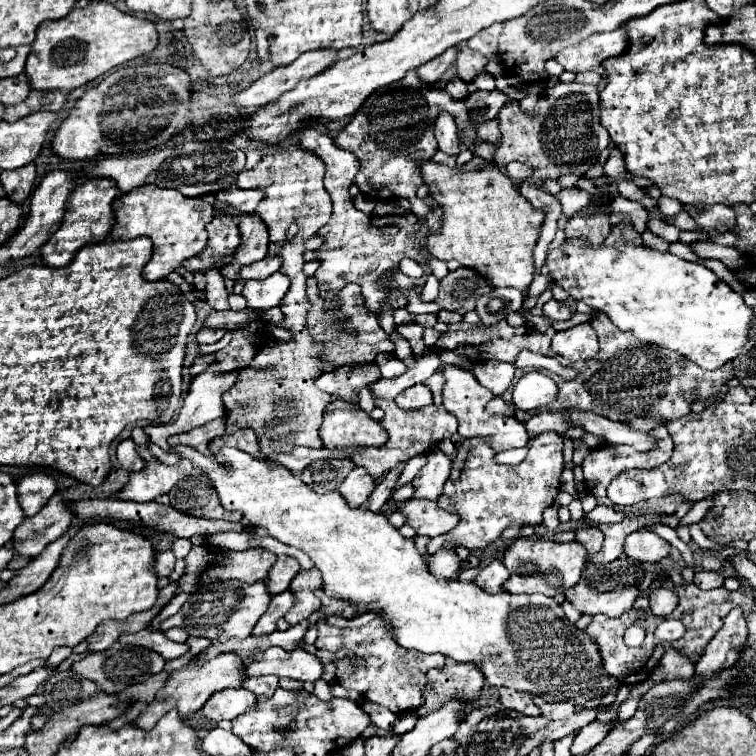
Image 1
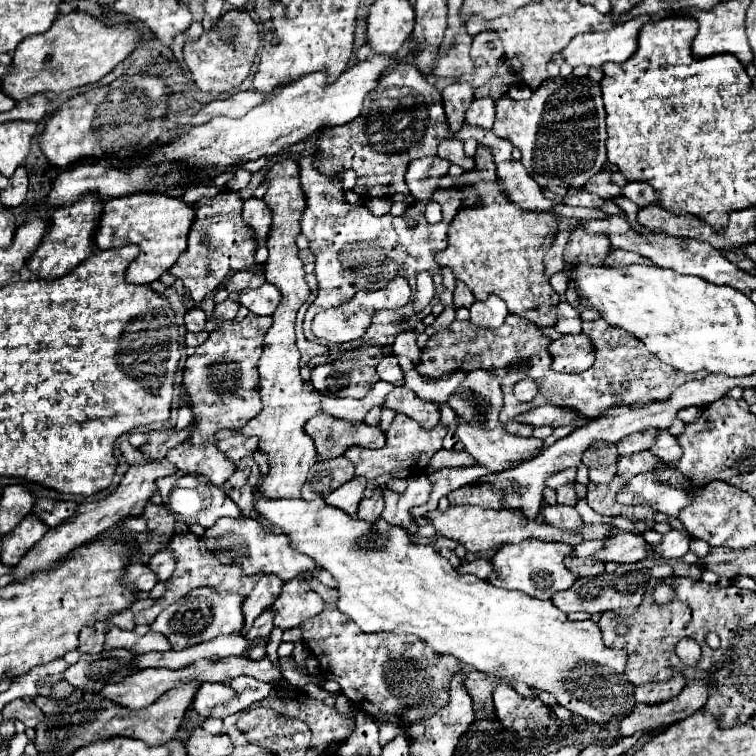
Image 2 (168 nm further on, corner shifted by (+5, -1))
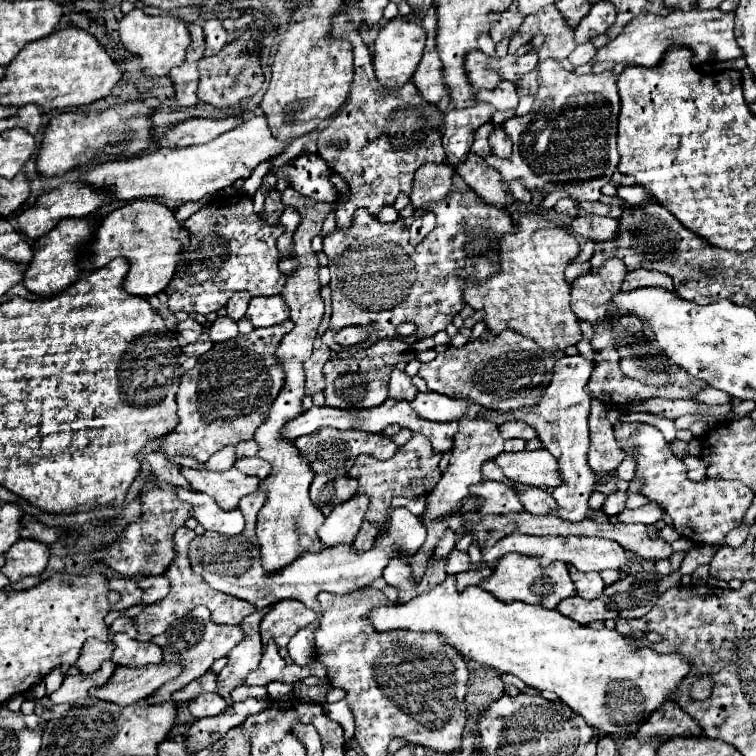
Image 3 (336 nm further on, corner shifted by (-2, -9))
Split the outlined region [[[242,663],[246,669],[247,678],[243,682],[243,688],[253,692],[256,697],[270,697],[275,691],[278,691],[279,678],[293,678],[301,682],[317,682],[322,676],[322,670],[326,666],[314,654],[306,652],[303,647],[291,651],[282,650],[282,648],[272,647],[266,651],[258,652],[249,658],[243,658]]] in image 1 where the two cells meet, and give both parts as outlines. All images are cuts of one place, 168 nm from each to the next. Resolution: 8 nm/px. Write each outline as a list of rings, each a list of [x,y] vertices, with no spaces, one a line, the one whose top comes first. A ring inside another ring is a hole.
[[[272,647],[258,652],[249,658],[243,658],[247,677],[274,675],[279,678],[293,678],[301,682],[317,682],[326,666],[314,654],[306,652],[303,647],[291,651]]]
[[[263,675],[258,677],[247,677],[243,682],[243,688],[253,692],[256,697],[270,697],[278,691],[279,676]]]

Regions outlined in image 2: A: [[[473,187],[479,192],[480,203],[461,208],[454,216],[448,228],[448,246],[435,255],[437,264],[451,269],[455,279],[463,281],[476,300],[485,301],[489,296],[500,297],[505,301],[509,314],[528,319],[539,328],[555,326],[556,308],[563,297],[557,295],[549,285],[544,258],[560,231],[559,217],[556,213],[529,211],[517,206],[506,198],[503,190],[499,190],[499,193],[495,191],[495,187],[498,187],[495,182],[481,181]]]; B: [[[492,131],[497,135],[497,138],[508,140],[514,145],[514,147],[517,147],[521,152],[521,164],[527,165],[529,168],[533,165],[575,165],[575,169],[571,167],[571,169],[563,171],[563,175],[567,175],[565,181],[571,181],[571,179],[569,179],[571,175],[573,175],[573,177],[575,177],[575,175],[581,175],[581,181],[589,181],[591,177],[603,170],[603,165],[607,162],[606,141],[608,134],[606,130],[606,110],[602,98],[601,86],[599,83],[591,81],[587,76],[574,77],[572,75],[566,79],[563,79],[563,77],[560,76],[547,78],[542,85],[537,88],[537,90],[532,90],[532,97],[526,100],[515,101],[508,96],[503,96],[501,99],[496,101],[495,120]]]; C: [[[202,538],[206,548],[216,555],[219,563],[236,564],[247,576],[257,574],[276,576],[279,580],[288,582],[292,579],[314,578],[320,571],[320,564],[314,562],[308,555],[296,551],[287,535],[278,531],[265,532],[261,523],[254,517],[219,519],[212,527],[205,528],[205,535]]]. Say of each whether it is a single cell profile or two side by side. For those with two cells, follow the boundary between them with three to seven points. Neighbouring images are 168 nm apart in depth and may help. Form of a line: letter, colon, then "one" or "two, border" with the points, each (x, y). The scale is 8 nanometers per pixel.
A: one
B: one
C: one

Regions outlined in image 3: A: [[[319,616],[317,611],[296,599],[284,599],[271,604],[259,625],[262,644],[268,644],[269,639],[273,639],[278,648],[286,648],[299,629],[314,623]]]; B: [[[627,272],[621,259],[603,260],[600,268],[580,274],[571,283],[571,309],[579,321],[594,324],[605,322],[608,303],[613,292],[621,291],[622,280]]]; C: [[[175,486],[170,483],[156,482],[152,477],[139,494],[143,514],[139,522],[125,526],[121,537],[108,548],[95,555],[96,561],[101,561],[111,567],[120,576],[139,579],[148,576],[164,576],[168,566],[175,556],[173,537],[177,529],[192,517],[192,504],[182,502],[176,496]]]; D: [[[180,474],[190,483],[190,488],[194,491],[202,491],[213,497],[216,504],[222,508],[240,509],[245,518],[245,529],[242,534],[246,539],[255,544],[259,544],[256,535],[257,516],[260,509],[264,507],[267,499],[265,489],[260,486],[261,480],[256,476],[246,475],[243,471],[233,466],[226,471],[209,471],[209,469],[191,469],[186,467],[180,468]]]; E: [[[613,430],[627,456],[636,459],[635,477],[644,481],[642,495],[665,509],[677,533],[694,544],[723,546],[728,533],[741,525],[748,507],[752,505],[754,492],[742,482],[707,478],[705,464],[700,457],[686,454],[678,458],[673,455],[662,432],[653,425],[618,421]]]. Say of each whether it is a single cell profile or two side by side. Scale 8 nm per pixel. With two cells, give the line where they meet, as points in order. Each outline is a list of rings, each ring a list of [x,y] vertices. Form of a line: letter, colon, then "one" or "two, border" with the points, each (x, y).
A: one
B: one
C: one
D: two, border (259, 486), (246, 494), (238, 502), (237, 507)
E: two, border (681, 458), (687, 471), (686, 474), (692, 480), (707, 478)

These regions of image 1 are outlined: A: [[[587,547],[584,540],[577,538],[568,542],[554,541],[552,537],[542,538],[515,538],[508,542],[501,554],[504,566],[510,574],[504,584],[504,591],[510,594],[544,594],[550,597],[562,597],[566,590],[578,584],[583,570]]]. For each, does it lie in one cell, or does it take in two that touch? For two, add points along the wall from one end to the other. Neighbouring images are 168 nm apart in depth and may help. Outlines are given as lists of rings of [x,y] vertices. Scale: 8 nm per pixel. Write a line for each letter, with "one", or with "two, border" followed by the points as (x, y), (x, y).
A: one

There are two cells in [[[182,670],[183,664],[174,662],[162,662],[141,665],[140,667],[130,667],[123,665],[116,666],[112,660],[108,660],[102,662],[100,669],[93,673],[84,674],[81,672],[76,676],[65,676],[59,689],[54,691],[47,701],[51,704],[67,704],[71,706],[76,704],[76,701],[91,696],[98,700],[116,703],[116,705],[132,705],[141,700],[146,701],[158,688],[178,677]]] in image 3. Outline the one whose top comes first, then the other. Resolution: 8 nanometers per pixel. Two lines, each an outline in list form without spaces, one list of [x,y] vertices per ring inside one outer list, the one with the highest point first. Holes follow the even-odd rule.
[[[112,660],[101,663],[100,669],[93,673],[80,673],[76,676],[65,676],[61,686],[49,696],[47,701],[51,704],[76,704],[80,699],[90,696],[95,687],[105,686],[115,674],[116,664]]]
[[[174,662],[140,667],[119,665],[111,680],[103,687],[91,690],[90,696],[116,705],[132,705],[146,701],[158,688],[178,677],[182,670],[183,664]]]

